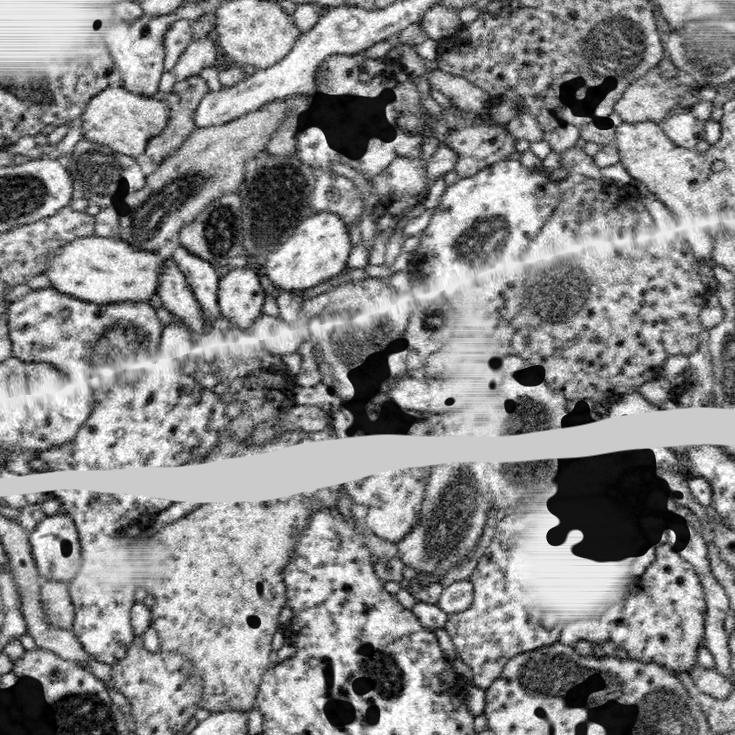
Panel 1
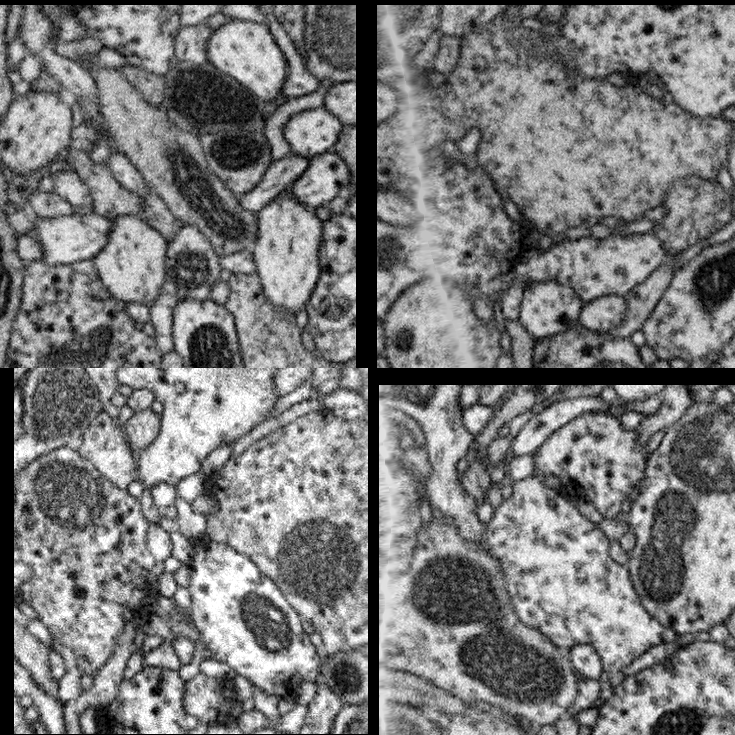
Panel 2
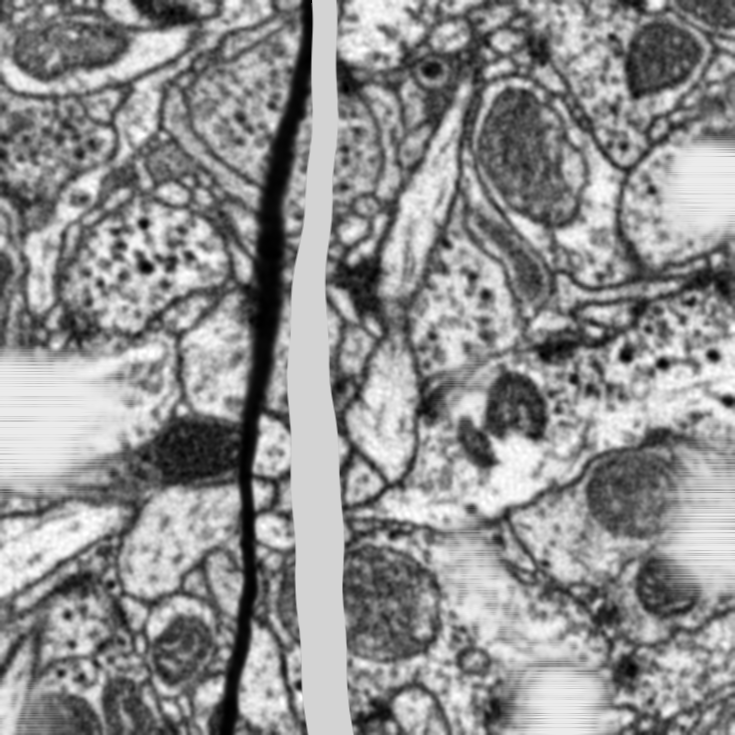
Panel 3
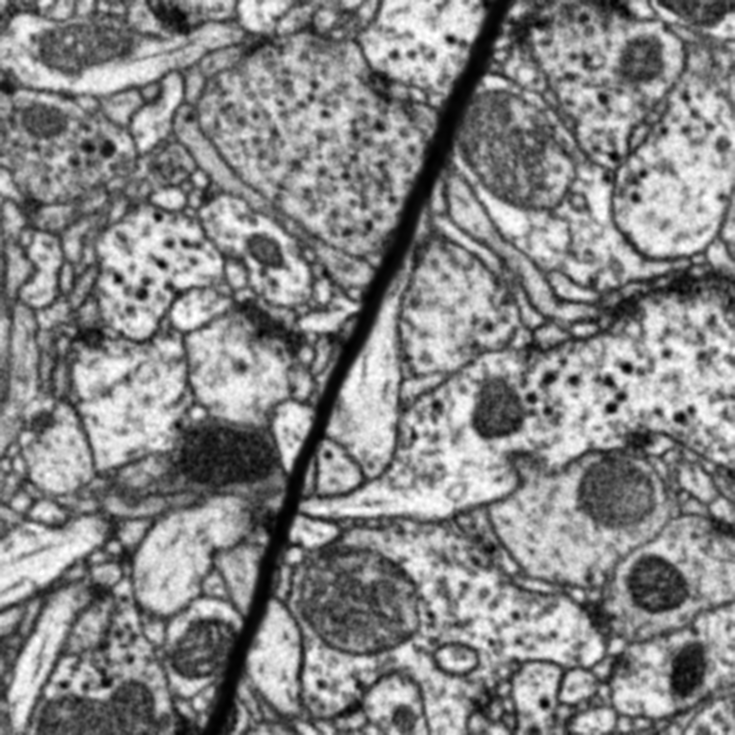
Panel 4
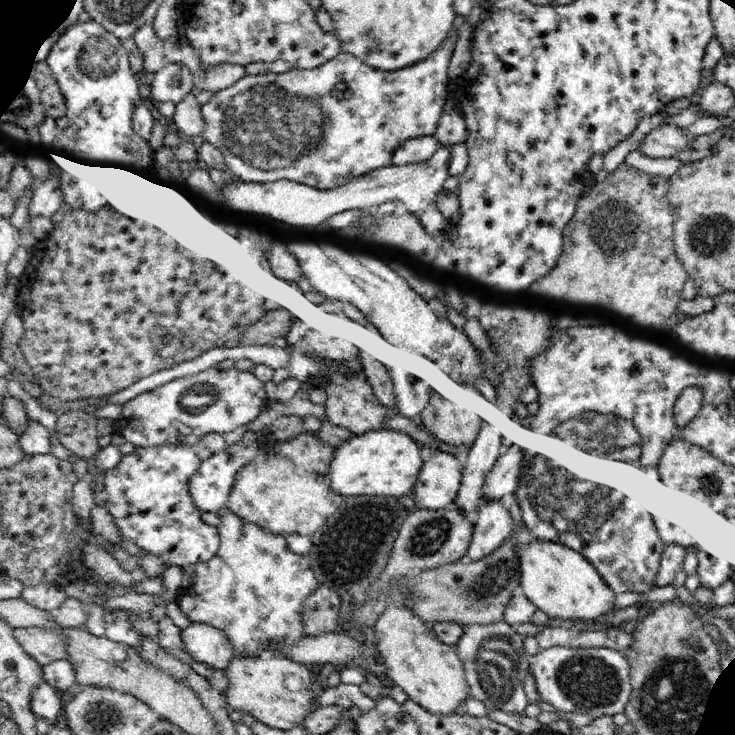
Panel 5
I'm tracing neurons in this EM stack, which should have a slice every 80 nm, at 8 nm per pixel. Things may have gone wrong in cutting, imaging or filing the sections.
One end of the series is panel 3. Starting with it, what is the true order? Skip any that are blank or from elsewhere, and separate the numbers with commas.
3, 4, 5, 1, 2

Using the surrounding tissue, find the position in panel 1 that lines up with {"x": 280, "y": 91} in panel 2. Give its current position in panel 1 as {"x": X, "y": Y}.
{"x": 281, "y": 276}

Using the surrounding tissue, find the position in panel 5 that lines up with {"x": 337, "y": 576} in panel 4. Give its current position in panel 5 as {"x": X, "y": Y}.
{"x": 546, "y": 485}

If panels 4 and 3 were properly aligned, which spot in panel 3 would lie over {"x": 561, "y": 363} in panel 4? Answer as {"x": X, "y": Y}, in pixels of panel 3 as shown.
{"x": 573, "y": 364}

